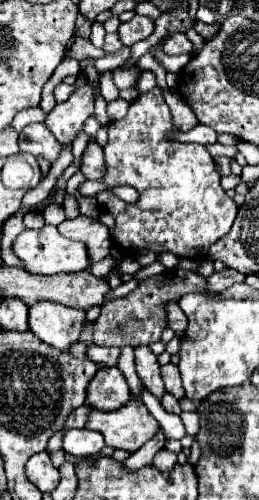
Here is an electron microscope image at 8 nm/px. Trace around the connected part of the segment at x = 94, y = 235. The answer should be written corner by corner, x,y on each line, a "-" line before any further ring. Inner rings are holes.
80,215
80,217
72,219
72,221
66,219
64,223
60,223
58,231
64,237
70,237
70,239
82,239
86,243
86,247
88,247
92,263
98,263
106,255
110,255
110,247
112,247
110,231
100,221
94,221
94,219
88,219
84,215

